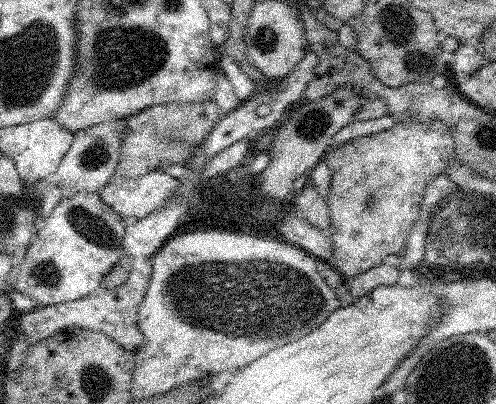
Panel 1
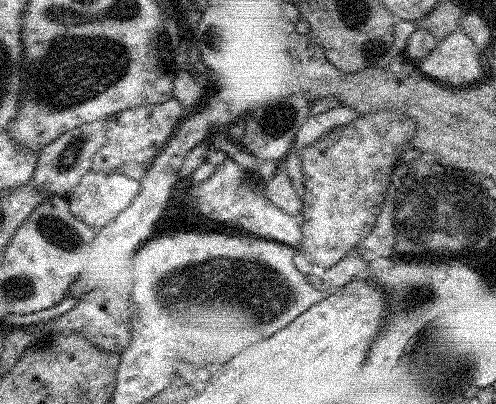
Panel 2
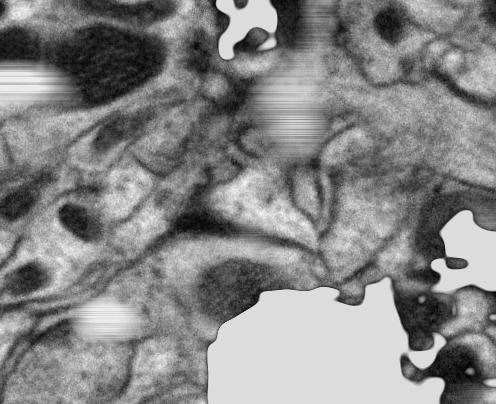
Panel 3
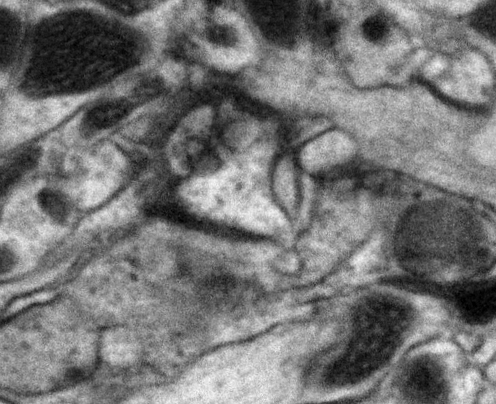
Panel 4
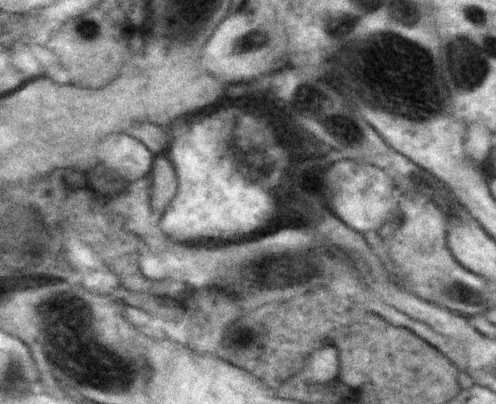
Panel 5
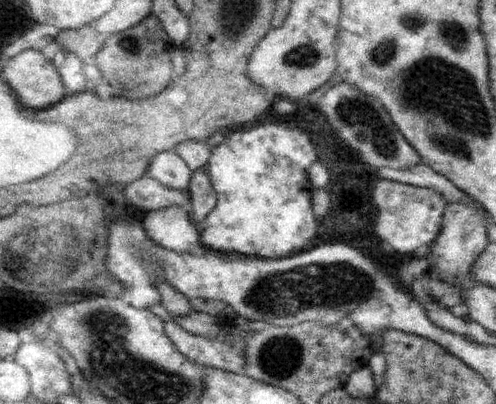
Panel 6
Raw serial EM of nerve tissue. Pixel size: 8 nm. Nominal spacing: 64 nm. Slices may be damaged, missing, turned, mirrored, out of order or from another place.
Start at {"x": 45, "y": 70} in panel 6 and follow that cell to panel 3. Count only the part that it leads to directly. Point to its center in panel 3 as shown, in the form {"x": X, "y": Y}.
{"x": 487, "y": 78}

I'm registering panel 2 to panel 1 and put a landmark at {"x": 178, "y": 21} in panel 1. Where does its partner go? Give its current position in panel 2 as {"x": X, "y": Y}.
{"x": 138, "y": 25}

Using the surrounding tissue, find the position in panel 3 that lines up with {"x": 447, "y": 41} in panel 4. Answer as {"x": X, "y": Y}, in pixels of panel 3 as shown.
{"x": 458, "y": 33}

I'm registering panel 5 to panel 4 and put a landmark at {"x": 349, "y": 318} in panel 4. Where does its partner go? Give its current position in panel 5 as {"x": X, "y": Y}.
{"x": 89, "y": 319}

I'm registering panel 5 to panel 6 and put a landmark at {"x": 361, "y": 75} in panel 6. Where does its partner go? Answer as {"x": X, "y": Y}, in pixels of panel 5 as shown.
{"x": 321, "y": 56}

